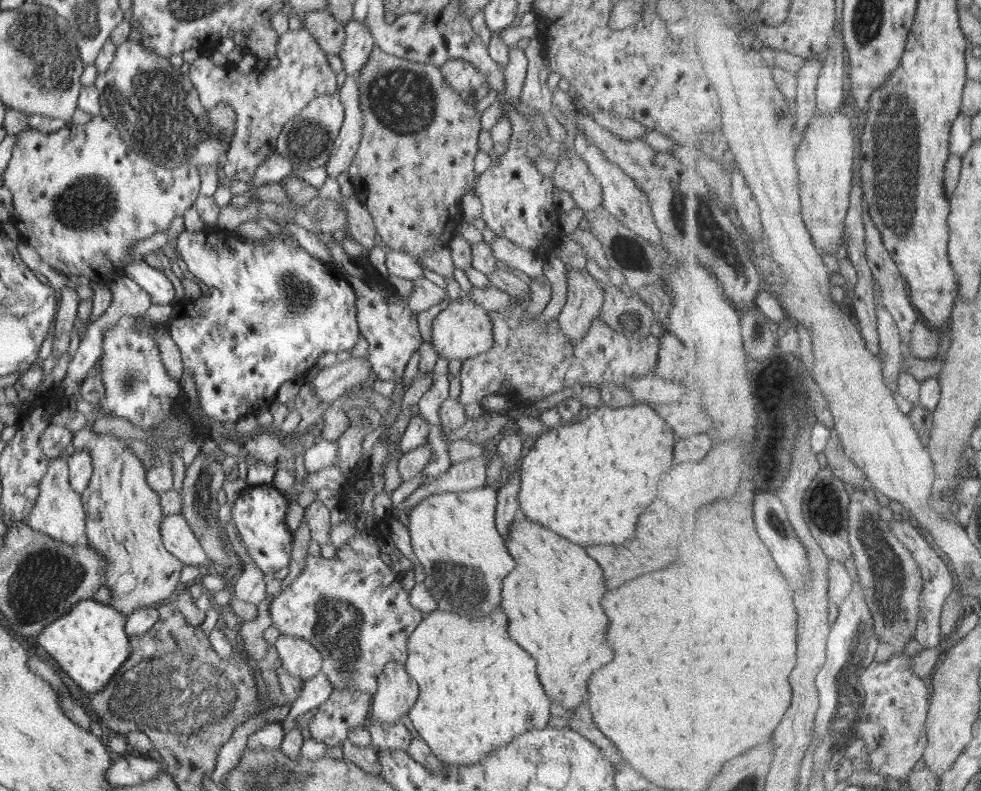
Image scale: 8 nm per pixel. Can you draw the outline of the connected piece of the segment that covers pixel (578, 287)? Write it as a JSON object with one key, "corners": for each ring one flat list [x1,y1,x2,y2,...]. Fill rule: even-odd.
{"corners":[[568,271,567,301,556,317,566,342,573,348,586,334,592,321,599,316,604,302,604,289,590,273]]}

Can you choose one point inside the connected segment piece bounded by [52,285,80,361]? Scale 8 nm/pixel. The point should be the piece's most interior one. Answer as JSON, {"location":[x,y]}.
{"location":[67,315]}

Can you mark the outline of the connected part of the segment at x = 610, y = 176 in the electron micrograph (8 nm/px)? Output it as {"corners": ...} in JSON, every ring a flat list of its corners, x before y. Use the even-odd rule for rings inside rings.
{"corners":[[577,128,575,129,574,149,586,161,590,172,596,177,596,180,602,187,602,205,608,210,610,215,626,228,638,234,638,236,642,236,642,238,663,249,661,232,654,221,654,216,651,214,649,200,647,199,647,195,637,186,636,181,630,178,616,163,607,158,602,153,602,150,598,149,596,143,592,139,586,138,584,133,577,131]]}

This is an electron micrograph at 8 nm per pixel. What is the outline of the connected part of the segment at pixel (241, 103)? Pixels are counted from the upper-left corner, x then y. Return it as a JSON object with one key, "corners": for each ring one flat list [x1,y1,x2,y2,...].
{"corners":[[302,26,282,35,276,47,277,68,254,68,249,74,226,74,210,58,199,57,192,62,189,79,196,88,199,100,206,109,226,102,237,112,235,133,229,142,224,174,229,179,250,184,258,166,276,152,276,140,284,125,320,95,336,93,336,72,328,64,326,53,319,42]]}

